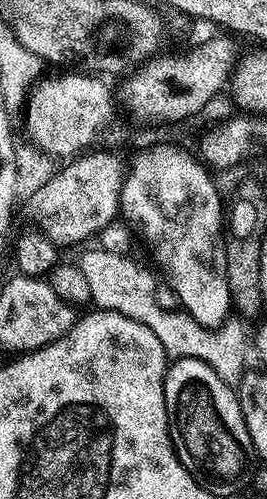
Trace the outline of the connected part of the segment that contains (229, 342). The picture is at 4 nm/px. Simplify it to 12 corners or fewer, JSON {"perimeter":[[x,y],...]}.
{"perimeter":[[91,276],[91,304],[153,330],[168,357],[243,377],[244,321],[218,328],[163,308],[134,276]]}

